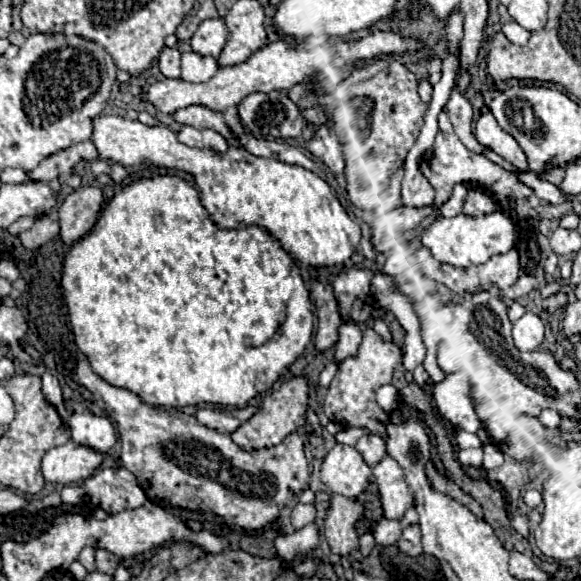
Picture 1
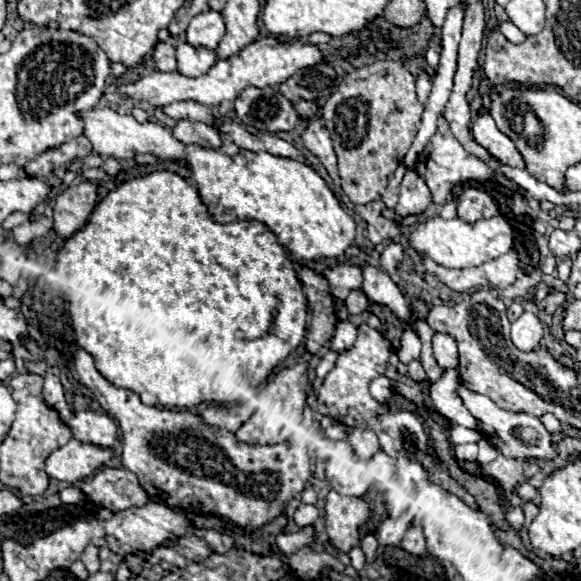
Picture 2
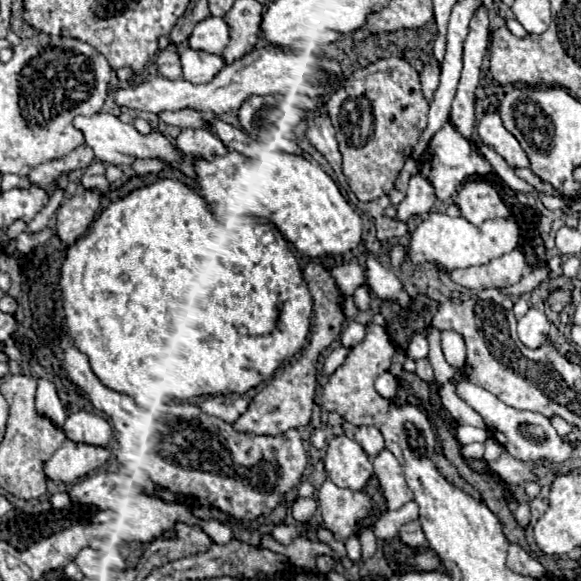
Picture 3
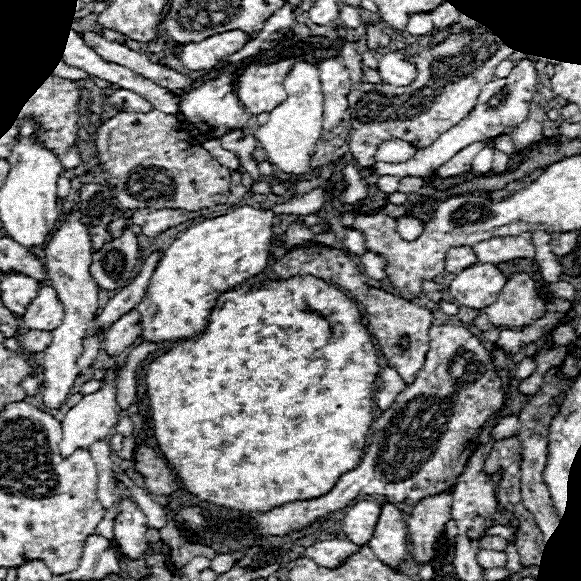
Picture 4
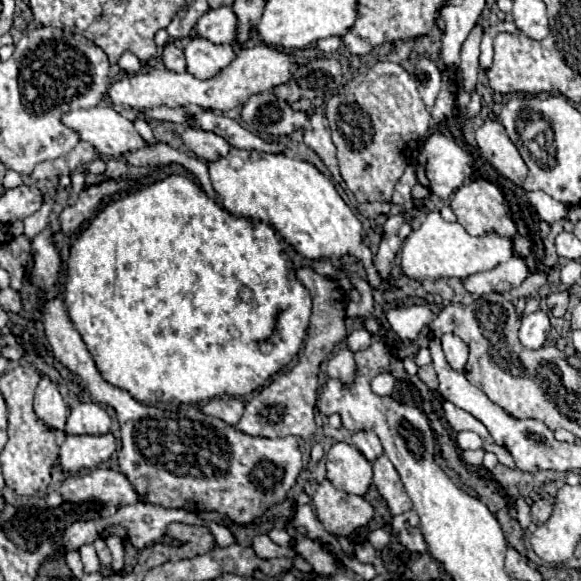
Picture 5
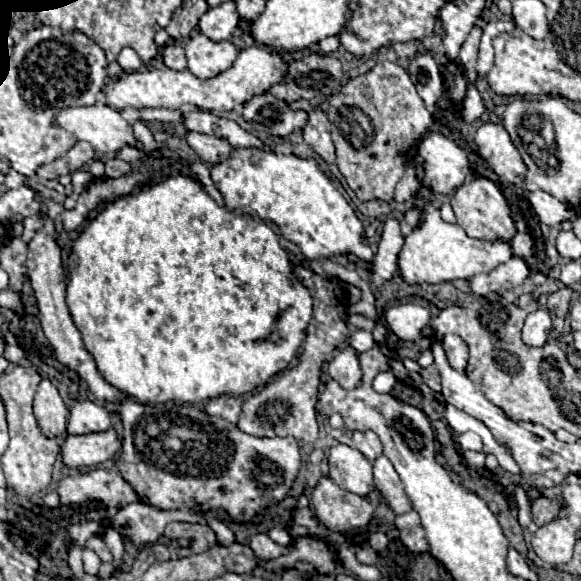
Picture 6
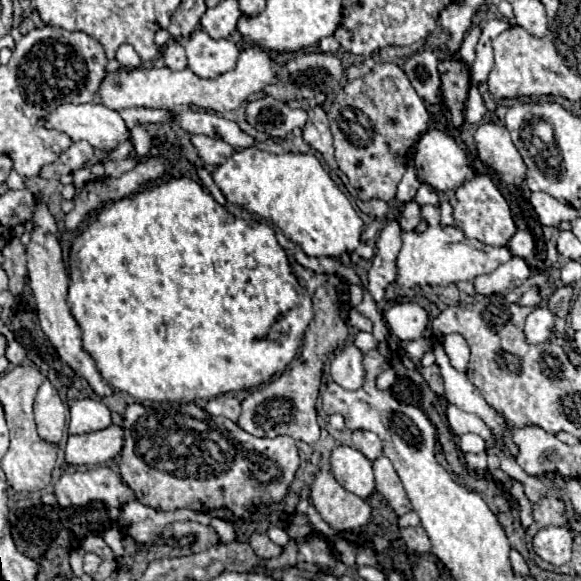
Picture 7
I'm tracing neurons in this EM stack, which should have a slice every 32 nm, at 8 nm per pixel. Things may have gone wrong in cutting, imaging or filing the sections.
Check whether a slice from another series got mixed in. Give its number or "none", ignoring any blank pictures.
none

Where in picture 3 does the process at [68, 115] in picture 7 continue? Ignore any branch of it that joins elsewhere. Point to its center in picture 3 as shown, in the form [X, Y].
[118, 144]

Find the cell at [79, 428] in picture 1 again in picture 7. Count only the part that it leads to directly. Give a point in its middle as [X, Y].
[87, 416]

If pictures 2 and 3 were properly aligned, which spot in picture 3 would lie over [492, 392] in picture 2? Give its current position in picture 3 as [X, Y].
[498, 390]

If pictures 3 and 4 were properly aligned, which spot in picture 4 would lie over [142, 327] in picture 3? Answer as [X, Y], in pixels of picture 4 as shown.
[280, 441]

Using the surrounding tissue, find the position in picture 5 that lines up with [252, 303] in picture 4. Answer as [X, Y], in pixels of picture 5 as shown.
[268, 257]

